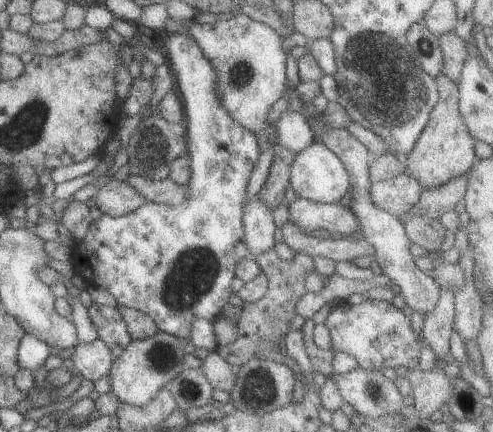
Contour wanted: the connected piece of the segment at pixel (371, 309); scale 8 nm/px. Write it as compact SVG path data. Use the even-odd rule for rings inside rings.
M365 299L358 305L350 305L346 300L335 304L325 318L323 324L330 332L330 348L333 352L350 354L362 369L377 369L386 373L398 366L415 369L418 364L419 352L424 342L419 342L419 335L413 332L410 318L403 315L390 301Z

